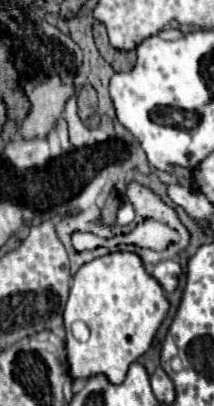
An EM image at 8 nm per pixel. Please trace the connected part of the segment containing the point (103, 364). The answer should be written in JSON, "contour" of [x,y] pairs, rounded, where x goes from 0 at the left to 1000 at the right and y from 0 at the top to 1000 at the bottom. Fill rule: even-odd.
{"contour":[[[509,623],[397,648],[341,682],[341,707],[294,771],[322,929],[416,933],[435,924],[491,924],[528,948],[565,948],[603,899],[706,855],[715,825],[780,766],[790,746],[752,702],[678,667],[631,623]],[[350,791],[388,791],[425,815],[425,830],[397,845],[332,825],[332,796]]]}

